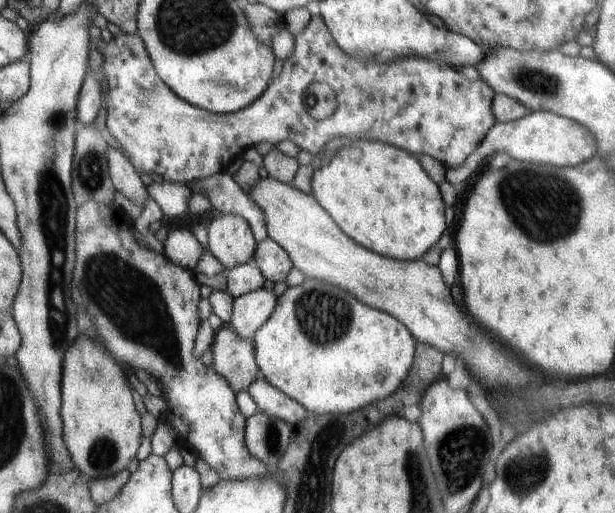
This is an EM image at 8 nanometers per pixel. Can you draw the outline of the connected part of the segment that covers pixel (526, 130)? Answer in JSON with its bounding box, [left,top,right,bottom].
[480,110,596,167]

